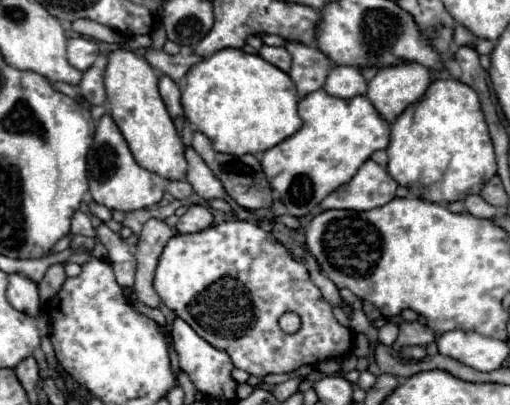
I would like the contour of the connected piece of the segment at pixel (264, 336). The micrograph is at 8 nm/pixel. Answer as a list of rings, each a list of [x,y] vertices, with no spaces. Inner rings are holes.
[[[245,220],[213,224],[195,234],[175,234],[163,248],[153,286],[167,308],[183,318],[211,346],[227,352],[235,368],[253,376],[293,372],[305,364],[317,364],[331,358],[341,360],[355,344],[351,328],[337,322],[331,304],[325,302],[317,286],[313,286],[307,266],[293,260],[283,244],[271,244],[267,232],[257,224]],[[289,310],[301,316],[301,330],[295,334],[281,332],[277,324],[277,318]]]

